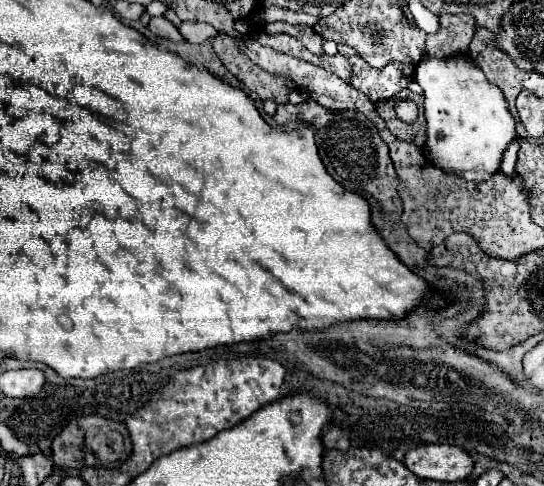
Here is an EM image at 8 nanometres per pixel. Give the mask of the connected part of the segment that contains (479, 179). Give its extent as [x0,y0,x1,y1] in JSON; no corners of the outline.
[415,57,517,183]

